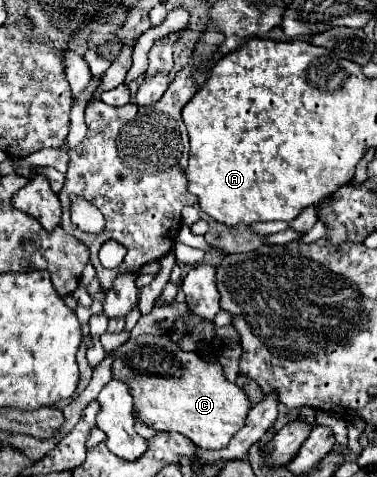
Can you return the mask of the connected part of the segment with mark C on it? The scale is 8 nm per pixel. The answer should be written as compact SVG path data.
M164 334L138 336L114 352L114 378L130 386L140 420L156 432L180 432L202 450L220 450L244 426L252 408L248 394L224 376L220 362L206 362L196 352L182 352Z

